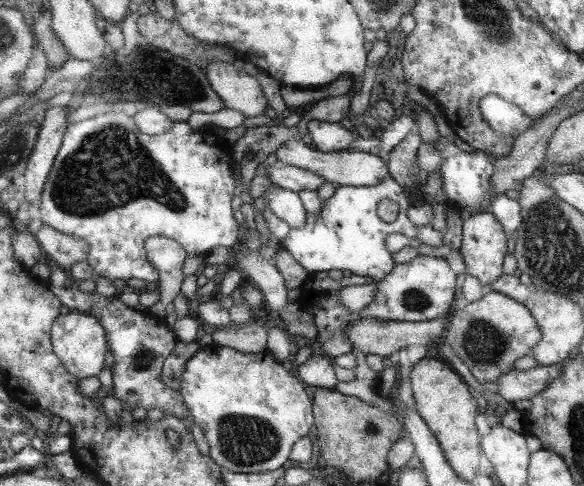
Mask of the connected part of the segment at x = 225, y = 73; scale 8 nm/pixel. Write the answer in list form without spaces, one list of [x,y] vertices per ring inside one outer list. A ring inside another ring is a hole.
[[[220,60],[210,62],[204,72],[223,106],[241,112],[244,117],[264,114],[269,100],[261,94],[262,88],[259,88],[257,79]]]

